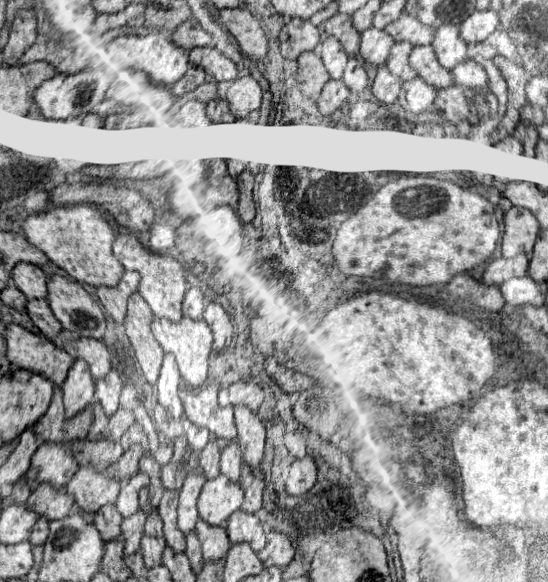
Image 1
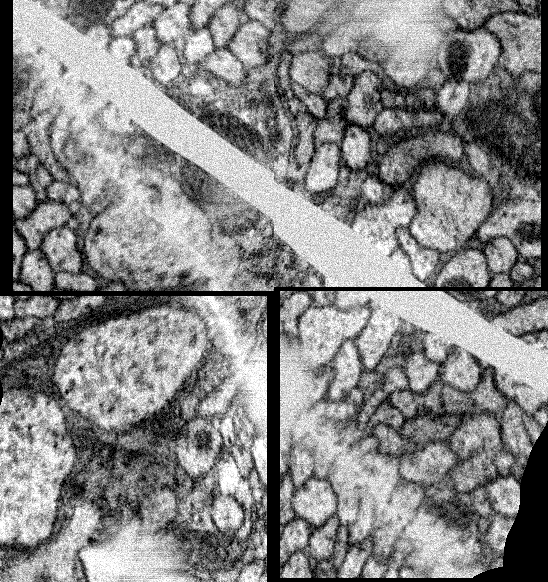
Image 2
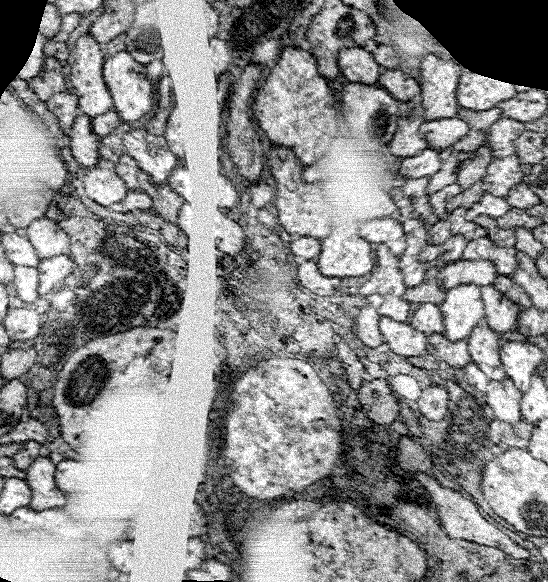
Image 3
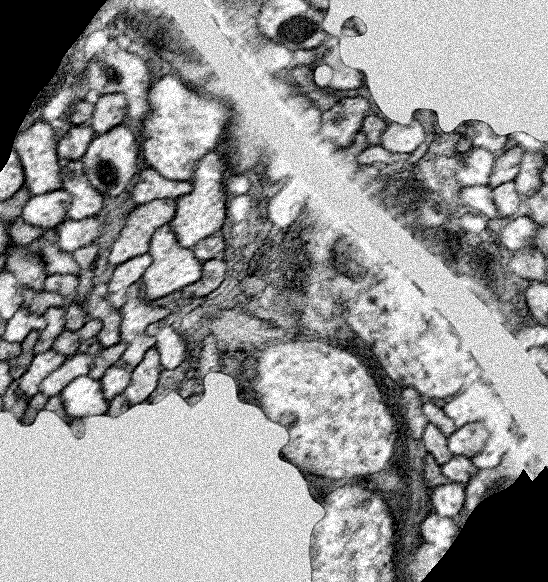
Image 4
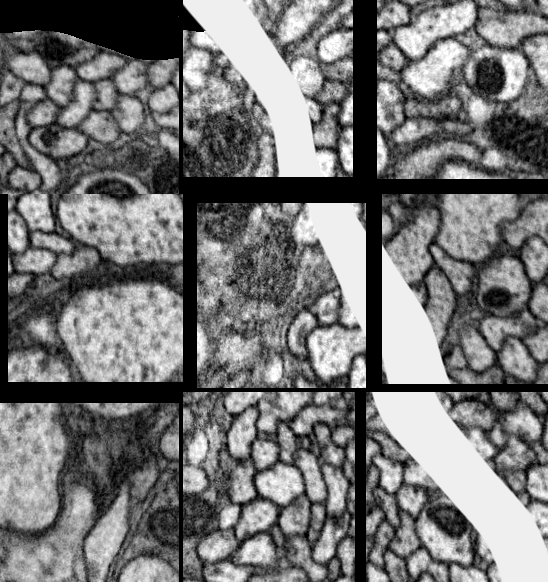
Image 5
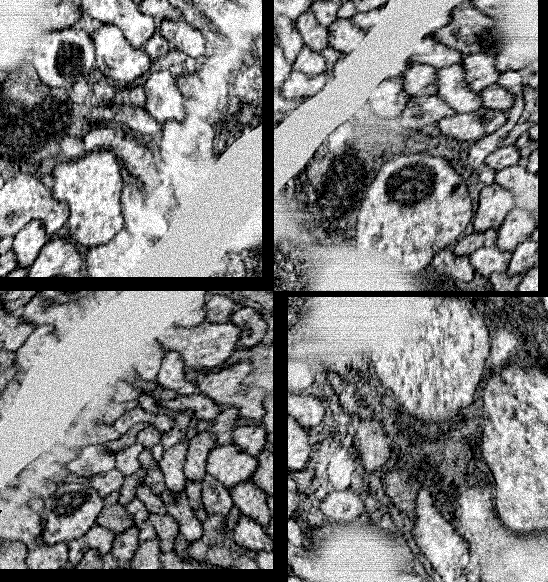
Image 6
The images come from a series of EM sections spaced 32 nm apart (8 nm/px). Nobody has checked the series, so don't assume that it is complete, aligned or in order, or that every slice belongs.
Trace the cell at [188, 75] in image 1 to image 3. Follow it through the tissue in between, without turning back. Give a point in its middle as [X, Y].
[101, 125]

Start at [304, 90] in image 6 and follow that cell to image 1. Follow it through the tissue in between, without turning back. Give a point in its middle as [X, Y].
[334, 94]

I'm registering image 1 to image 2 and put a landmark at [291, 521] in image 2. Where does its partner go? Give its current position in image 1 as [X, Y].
[247, 510]

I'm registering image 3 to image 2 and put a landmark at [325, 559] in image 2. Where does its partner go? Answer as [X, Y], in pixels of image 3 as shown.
[519, 317]

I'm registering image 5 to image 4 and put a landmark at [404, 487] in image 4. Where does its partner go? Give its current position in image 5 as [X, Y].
[28, 321]

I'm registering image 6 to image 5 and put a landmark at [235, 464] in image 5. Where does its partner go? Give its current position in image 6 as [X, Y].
[292, 478]

